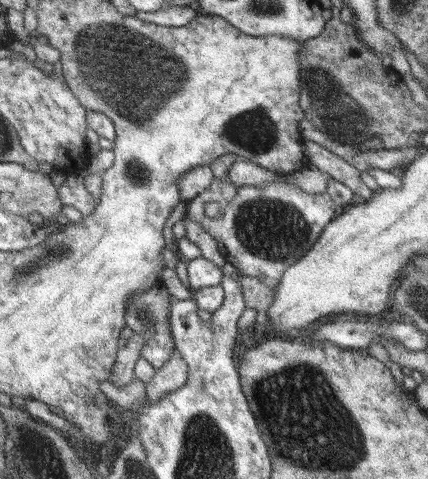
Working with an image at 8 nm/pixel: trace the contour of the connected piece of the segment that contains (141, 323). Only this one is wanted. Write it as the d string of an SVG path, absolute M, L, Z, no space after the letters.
M154 284L152 288L134 294L127 303L127 323L128 328L134 333L143 336L146 340L146 345L142 348L141 357L146 359L154 369L160 369L164 364L171 359L172 344L174 343L171 336L170 320L170 303L172 296L168 292L168 288L162 284Z

